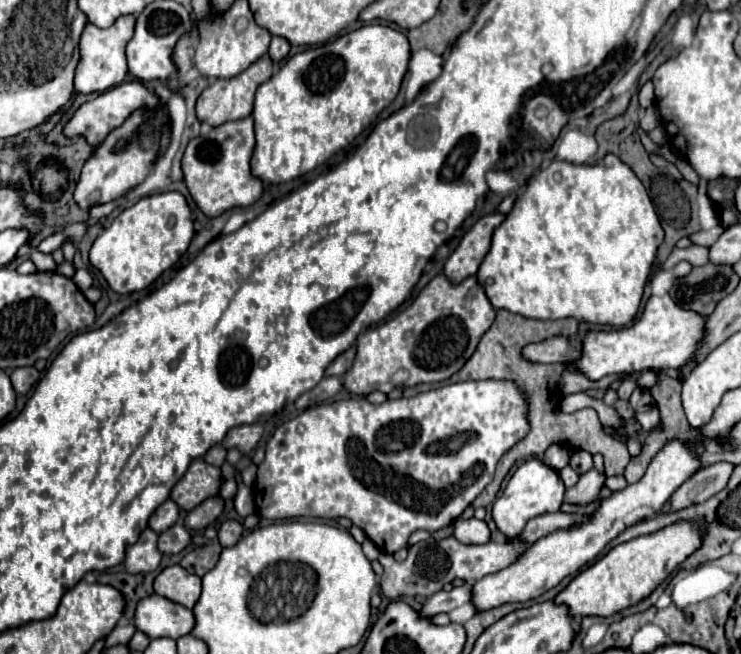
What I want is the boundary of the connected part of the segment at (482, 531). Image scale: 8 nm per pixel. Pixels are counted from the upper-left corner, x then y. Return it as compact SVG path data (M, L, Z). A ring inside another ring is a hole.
M472 517L472 519L458 519L454 523L454 537L460 543L488 543L490 541L490 529L484 521Z

